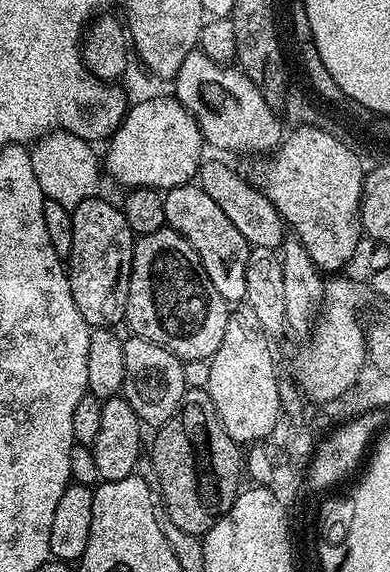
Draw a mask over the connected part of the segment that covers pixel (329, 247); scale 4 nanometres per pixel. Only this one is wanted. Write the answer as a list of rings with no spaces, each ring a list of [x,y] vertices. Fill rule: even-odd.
[[[302,125],[293,128],[276,146],[271,156],[265,160],[269,161],[265,163],[264,170],[260,173],[260,181],[258,180],[264,196],[270,199],[270,203],[274,203],[285,226],[291,232],[292,229],[296,232],[293,233],[295,240],[303,243],[310,259],[324,275],[332,275],[343,270],[362,236],[360,200],[364,190],[366,165],[360,162],[360,157],[355,151],[357,150],[352,145],[339,142],[326,131]]]

